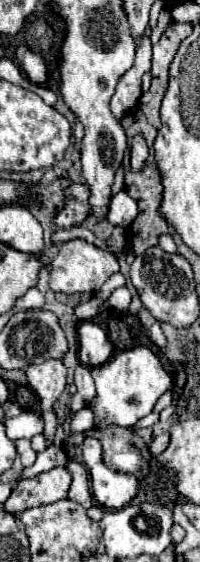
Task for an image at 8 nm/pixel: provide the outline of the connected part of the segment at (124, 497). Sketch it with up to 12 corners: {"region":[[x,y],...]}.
{"region":[[83,450],[93,496],[119,510],[139,490],[137,478],[111,470],[101,450]]}

